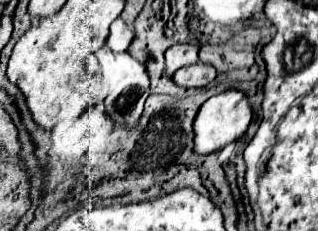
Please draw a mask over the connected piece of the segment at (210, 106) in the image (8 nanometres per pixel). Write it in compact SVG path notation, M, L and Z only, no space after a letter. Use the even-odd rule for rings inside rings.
M231 88L231 90L223 92L223 94L211 96L201 106L201 110L199 110L197 118L195 118L195 124L193 124L193 128L195 128L195 152L197 154L209 154L209 152L221 150L229 142L243 136L249 122L251 122L251 114L253 114L253 108L251 108L249 98L245 96L245 92L241 92L237 88Z

